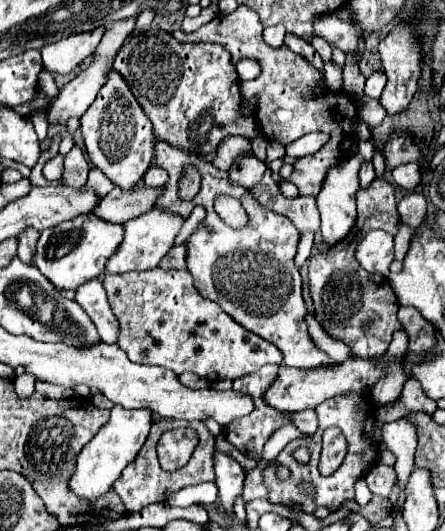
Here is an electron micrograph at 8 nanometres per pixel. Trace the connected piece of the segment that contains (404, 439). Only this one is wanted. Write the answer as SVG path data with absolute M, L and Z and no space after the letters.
M402 417L396 423L388 423L382 427L382 439L386 447L396 455L396 473L398 473L398 487L400 494L397 501L396 513L401 514L406 499L405 487L414 469L414 451L416 451L416 425Z

